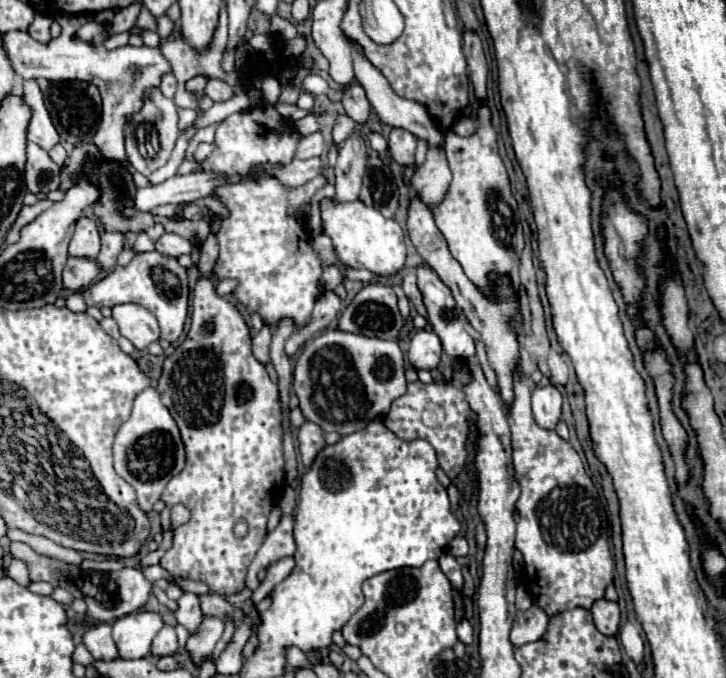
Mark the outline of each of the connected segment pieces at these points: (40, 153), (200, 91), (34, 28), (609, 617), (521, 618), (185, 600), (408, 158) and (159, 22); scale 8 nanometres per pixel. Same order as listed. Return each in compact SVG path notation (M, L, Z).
M26 141L26 187L30 193L48 193L58 189L60 185L60 167L48 157L48 153L32 143Z
M194 77L194 79L190 79L188 83L186 83L186 89L188 91L192 91L192 93L196 93L196 99L200 99L202 95L204 95L204 85L206 85L206 77Z
M38 13L36 19L34 19L34 23L28 27L30 37L34 37L40 43L50 43L52 41L52 35L50 35L50 25L52 23L54 23L52 17L48 17L44 13Z
M598 599L590 607L590 611L594 617L594 625L600 633L604 633L604 635L616 635L618 633L618 623L620 623L618 603L608 601L608 599Z
M536 603L528 611L518 611L510 641L514 647L522 647L524 643L538 641L548 627L548 615L544 609L540 609Z
M184 593L178 599L178 609L174 611L176 621L188 629L188 633L194 633L198 625L202 623L202 611L200 611L200 601L196 593Z
M394 127L388 137L388 149L396 163L400 165L412 165L414 163L414 151L416 151L416 137L410 131Z
M166 15L156 17L156 33L158 33L160 37L168 37L172 29L174 29L174 23L172 23Z

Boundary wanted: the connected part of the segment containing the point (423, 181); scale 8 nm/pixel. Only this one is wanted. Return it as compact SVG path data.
M430 147L426 153L426 161L412 177L412 187L420 199L432 207L436 207L452 181L452 173L442 147Z

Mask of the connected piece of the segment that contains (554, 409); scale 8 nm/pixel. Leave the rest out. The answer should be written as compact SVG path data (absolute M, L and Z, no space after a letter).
M546 385L532 393L532 413L542 429L554 429L562 415L562 395L556 387Z

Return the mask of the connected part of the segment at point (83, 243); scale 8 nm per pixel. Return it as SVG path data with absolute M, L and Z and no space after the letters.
M80 217L70 241L70 255L94 259L100 253L100 229L92 217Z

